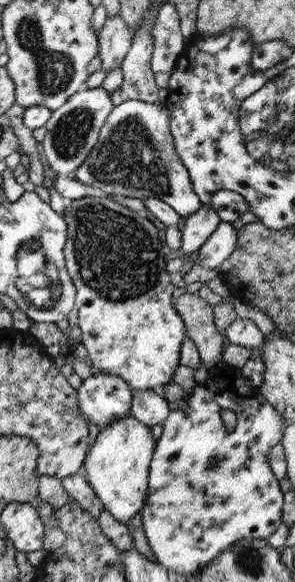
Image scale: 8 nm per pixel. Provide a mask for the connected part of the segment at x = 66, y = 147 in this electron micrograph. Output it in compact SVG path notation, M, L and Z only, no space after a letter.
M101 86L97 88L81 88L77 90L67 101L51 112L50 118L44 125L46 133L43 141L40 142L48 169L56 175L67 175L75 177L77 167L89 155L92 147L98 139L98 132L103 125L105 118L112 110L113 103Z

